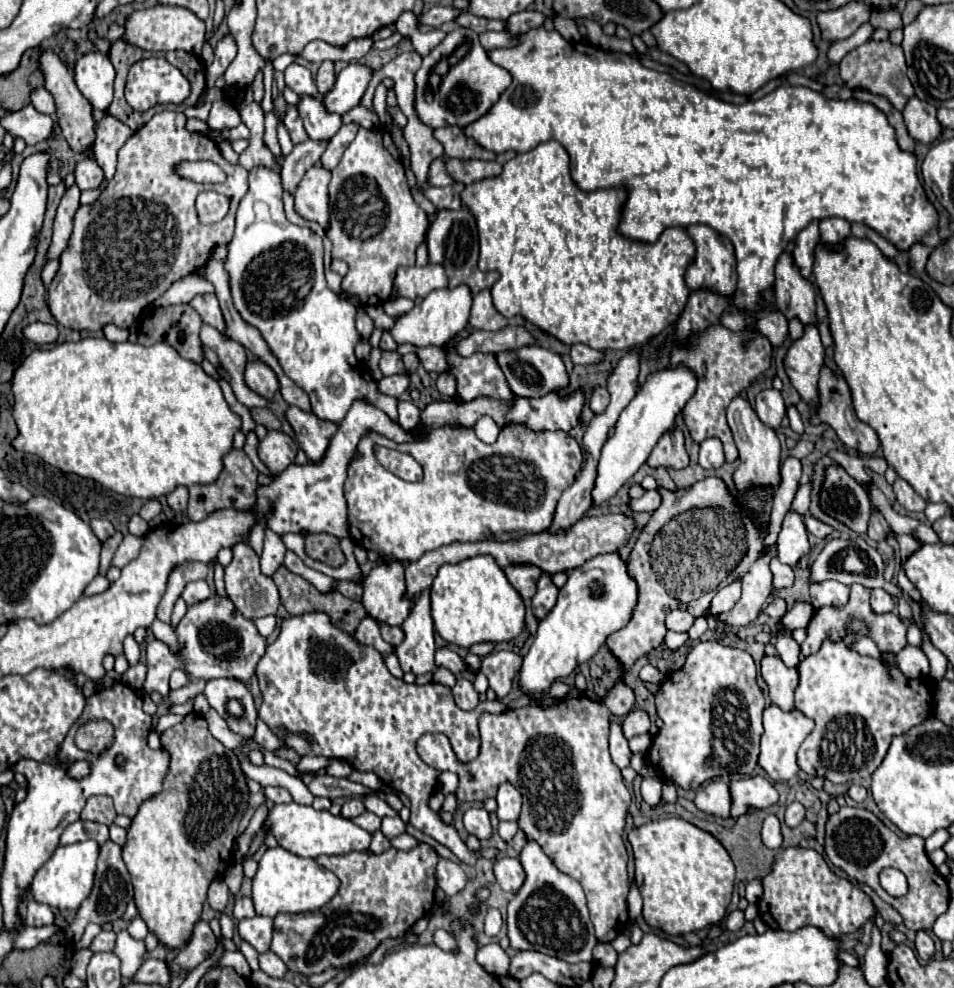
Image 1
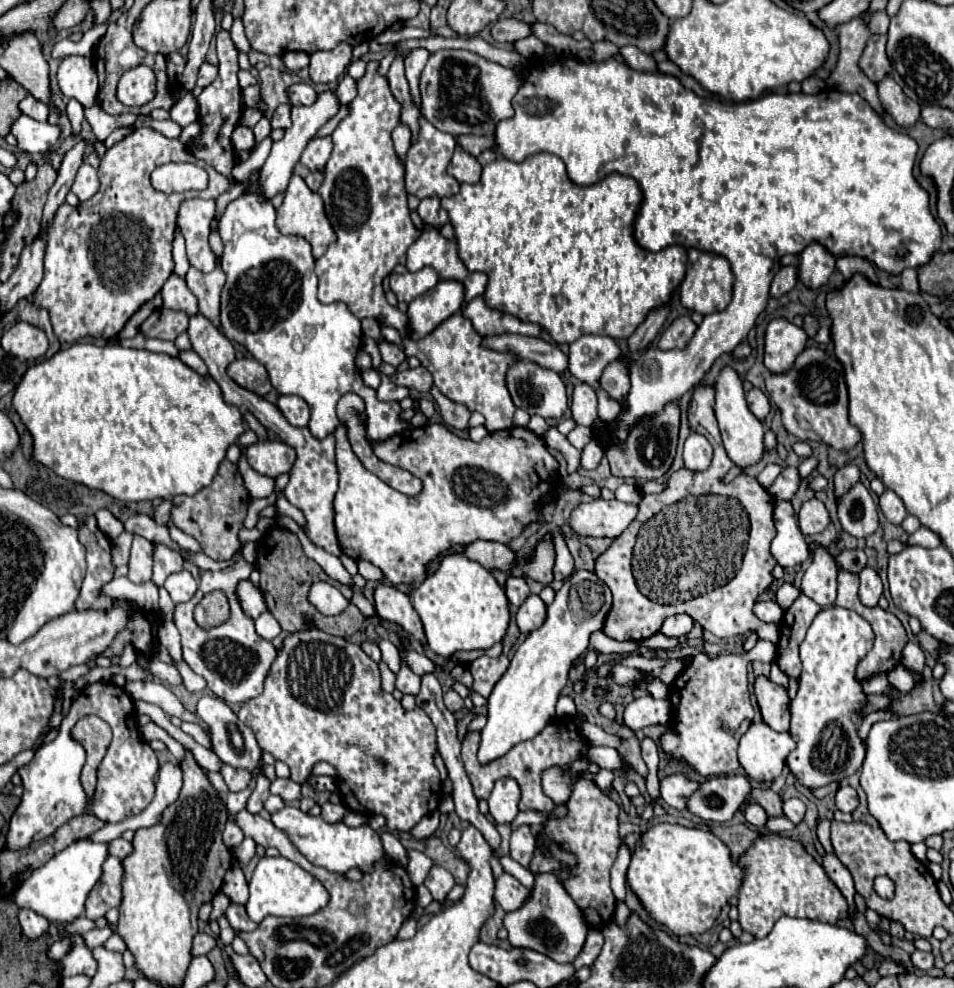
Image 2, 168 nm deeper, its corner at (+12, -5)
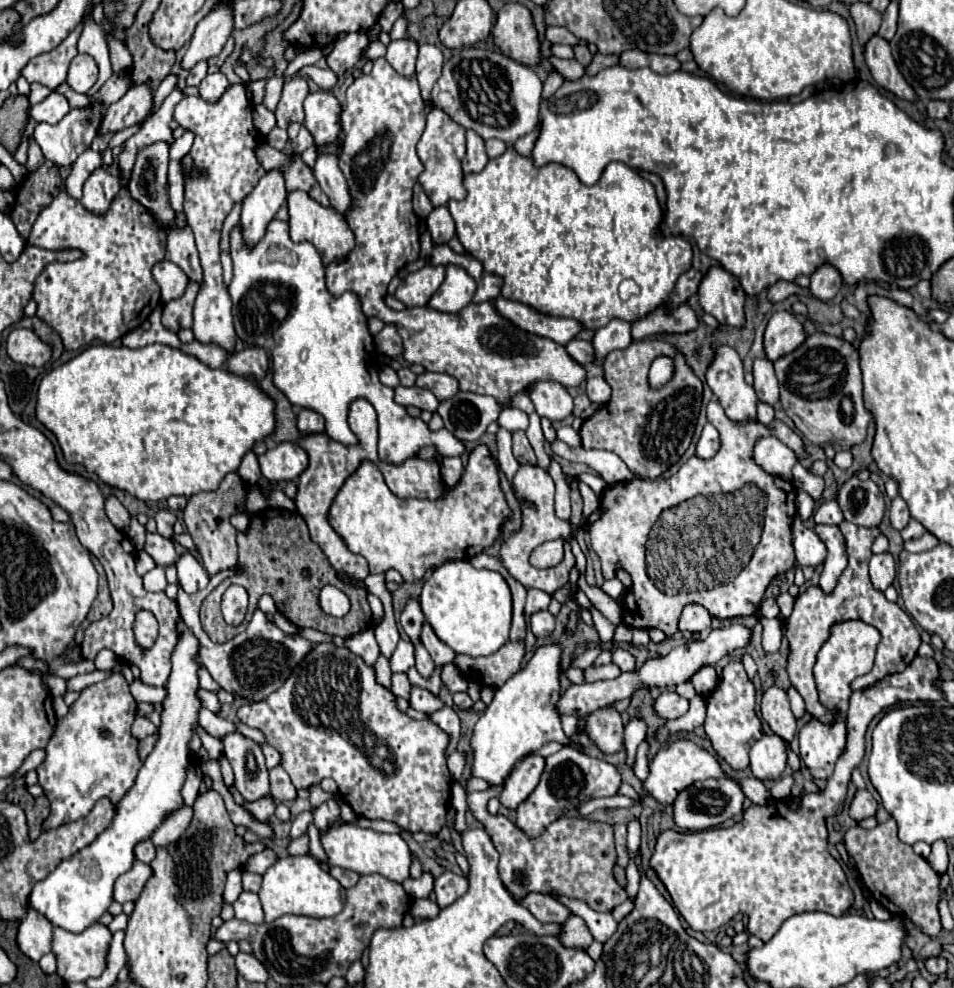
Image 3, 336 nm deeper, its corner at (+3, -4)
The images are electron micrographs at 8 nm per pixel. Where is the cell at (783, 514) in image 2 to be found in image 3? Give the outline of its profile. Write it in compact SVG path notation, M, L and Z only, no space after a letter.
M795 516L795 522L793 522L793 550L799 566L817 566L827 556L825 544L811 528L803 524L799 516Z

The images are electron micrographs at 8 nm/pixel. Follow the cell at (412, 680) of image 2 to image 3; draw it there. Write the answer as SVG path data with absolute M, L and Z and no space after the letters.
M415 684L411 686L411 698L409 698L409 702L411 702L411 706L415 710L425 712L425 714L433 714L433 712L443 708L443 702L437 696L433 696L429 690L425 690L421 686L415 686Z

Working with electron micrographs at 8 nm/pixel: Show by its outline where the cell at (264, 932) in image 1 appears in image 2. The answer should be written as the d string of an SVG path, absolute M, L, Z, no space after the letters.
M230 903L230 907L226 909L226 919L228 923L232 925L232 929L238 929L238 931L254 931L258 925L246 915L246 909L244 905L238 905L238 903Z

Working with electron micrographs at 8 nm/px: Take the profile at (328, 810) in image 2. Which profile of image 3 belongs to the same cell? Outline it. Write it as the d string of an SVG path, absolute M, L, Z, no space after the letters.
M329 800L329 802L321 804L319 808L313 810L313 814L315 814L315 816L313 816L313 824L315 824L319 830L323 830L323 828L327 828L329 824L341 820L339 804L337 804L335 800Z

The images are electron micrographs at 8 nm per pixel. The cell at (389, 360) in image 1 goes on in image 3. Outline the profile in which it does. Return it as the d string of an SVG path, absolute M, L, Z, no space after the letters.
M423 372L423 374L419 374L417 380L415 380L415 386L431 390L439 402L445 402L445 400L453 398L459 390L457 380L449 374L441 374L441 372Z

